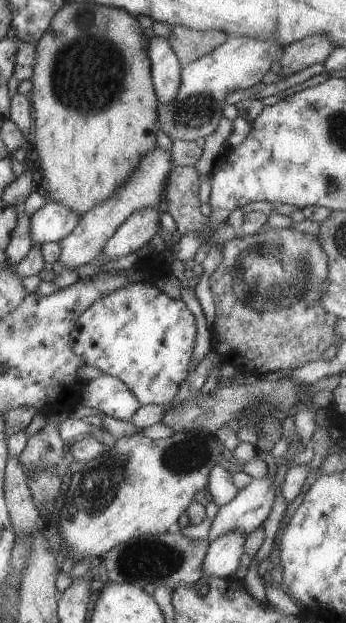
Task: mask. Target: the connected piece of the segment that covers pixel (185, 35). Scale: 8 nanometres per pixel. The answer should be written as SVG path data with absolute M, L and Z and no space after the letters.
M181 25L171 26L167 41L182 66L206 55L227 40L226 33L216 30L194 31Z

